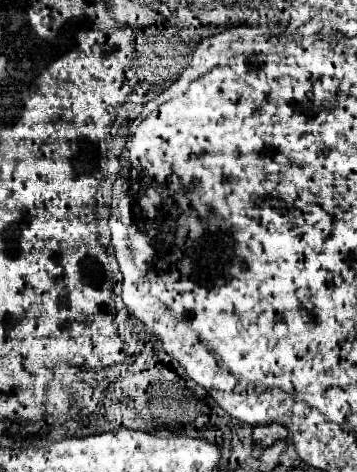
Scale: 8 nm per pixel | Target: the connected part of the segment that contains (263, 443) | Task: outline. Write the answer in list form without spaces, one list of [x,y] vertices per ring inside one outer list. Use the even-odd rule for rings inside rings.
[[[267,424],[267,426],[257,426],[253,430],[253,440],[257,450],[265,450],[267,446],[271,446],[277,440],[285,440],[287,438],[287,430],[281,428],[279,424]]]

